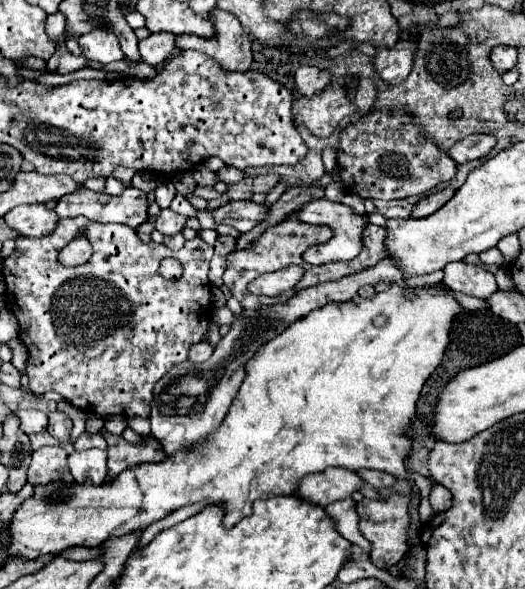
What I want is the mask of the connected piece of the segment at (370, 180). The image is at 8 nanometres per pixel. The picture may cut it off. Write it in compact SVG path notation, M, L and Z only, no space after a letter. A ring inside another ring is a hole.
M373 111L365 117L349 123L341 133L337 149L339 175L347 191L365 199L403 199L431 191L441 181L449 181L455 175L455 161L437 149L417 125L401 111Z

